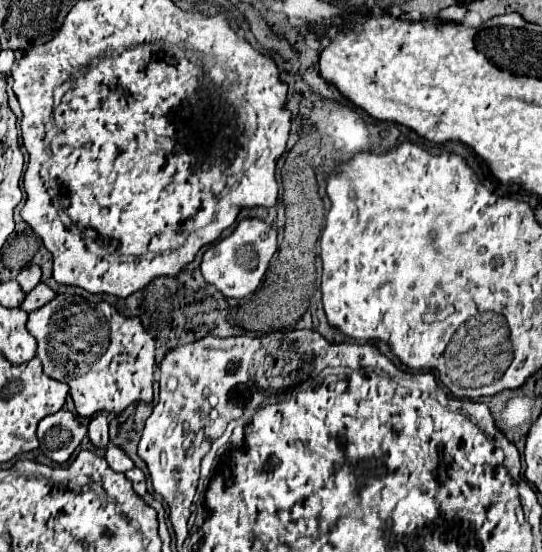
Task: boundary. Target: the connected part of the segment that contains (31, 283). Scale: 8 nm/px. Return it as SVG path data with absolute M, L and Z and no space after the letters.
M30 264L30 266L26 266L18 276L16 276L16 282L20 284L20 288L24 290L24 292L30 292L38 282L40 282L40 266L36 266L36 264Z

